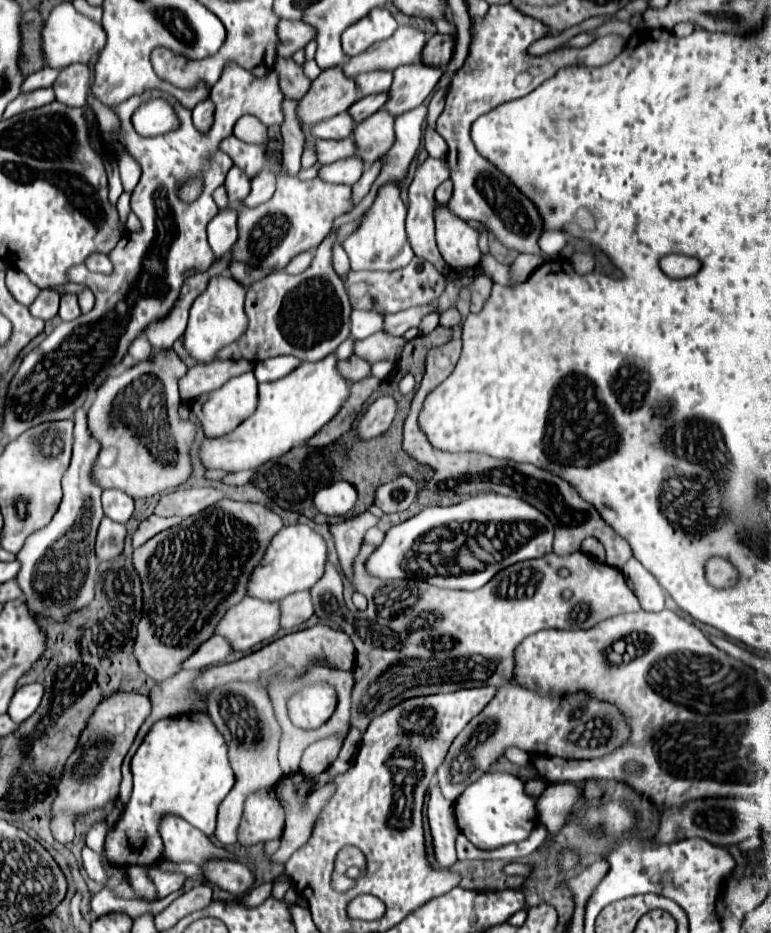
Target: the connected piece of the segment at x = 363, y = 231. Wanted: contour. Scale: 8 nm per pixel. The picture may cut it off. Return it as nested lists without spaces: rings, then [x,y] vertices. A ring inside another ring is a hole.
[[[383,185],[371,205],[371,209],[361,219],[361,227],[343,241],[343,249],[349,255],[353,271],[395,271],[405,267],[414,257],[414,252],[407,241],[405,231],[407,207],[399,197],[397,185]]]

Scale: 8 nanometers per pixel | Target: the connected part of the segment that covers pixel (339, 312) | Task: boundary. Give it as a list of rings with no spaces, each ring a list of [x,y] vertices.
[[[337,227],[317,247],[315,259],[307,271],[299,275],[275,271],[247,289],[245,311],[249,317],[249,331],[239,343],[223,351],[223,359],[249,359],[257,363],[275,355],[293,355],[301,361],[321,361],[349,337],[351,303],[343,281],[333,269],[331,257],[335,243]]]

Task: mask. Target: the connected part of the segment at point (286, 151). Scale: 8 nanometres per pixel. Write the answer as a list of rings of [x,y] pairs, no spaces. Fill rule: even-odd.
[[[287,117],[281,125],[281,135],[283,135],[283,163],[287,163],[287,173],[297,175],[301,171],[301,151],[303,151],[303,141],[305,133],[299,127],[297,117]]]

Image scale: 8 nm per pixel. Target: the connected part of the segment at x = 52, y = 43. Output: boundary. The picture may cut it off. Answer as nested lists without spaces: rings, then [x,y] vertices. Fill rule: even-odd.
[[[71,3],[57,5],[45,23],[43,29],[43,53],[47,55],[47,65],[55,69],[63,69],[71,63],[89,63],[91,57],[95,57],[105,47],[107,35],[101,23],[91,21],[89,17],[81,15]]]

